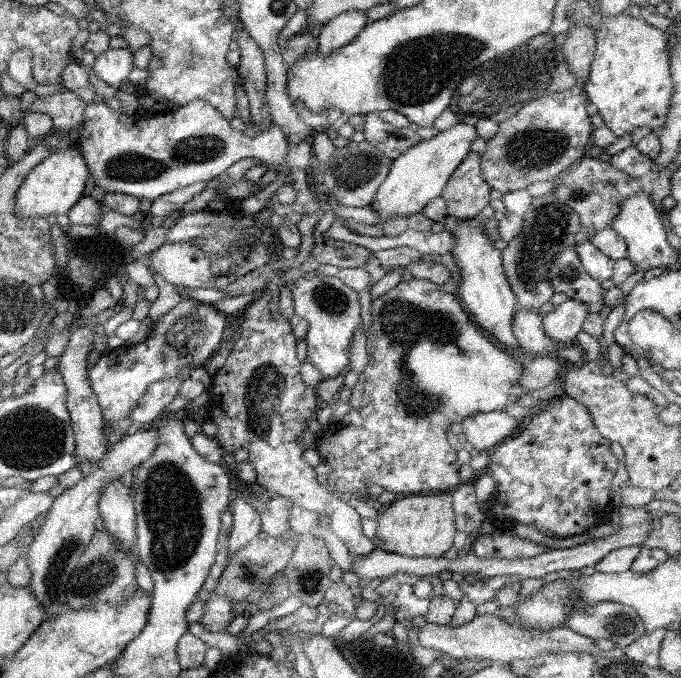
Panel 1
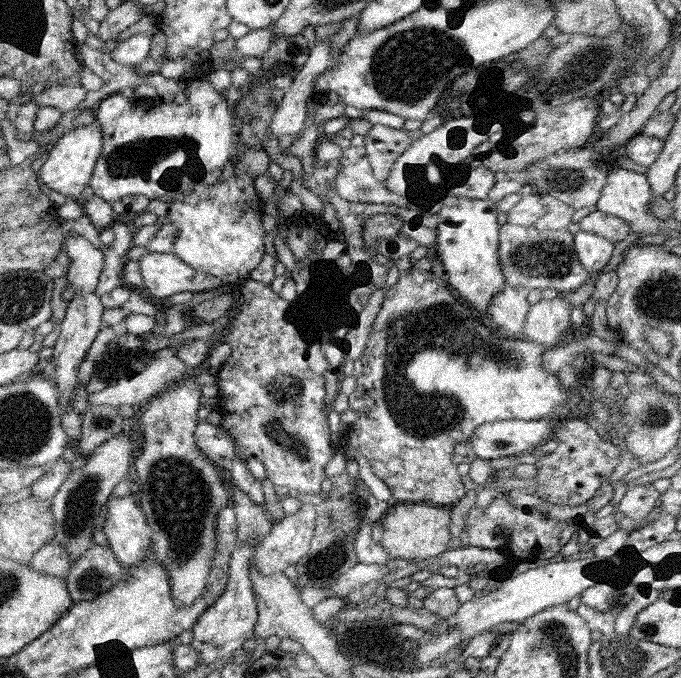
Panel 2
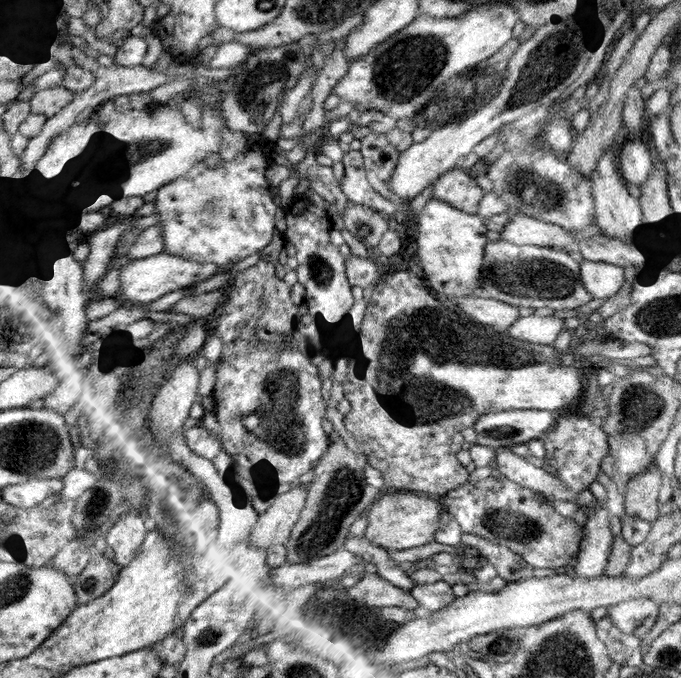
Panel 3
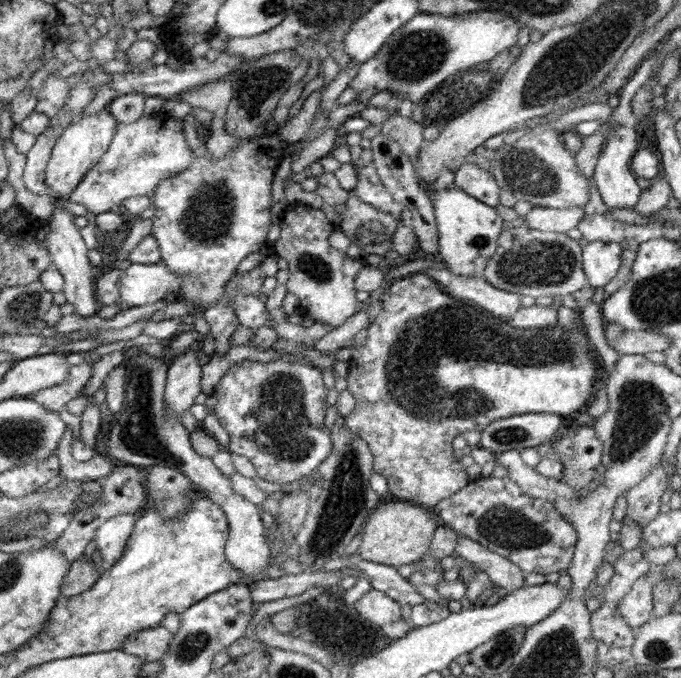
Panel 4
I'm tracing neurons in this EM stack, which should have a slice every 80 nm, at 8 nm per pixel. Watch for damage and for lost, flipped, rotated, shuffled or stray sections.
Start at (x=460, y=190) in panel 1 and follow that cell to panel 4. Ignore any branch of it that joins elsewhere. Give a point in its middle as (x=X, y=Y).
(x=470, y=178)

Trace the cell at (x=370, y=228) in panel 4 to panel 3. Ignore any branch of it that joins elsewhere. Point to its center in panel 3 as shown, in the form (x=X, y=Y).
(x=364, y=223)

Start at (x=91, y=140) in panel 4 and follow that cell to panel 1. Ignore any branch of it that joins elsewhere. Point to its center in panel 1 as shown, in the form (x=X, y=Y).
(x=58, y=183)

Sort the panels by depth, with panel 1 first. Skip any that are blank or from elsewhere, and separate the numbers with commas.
1, 2, 3, 4

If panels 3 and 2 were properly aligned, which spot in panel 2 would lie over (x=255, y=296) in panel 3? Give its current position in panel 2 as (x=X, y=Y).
(x=251, y=311)

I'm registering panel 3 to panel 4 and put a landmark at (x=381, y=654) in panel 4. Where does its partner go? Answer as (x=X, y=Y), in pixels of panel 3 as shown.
(x=381, y=635)

